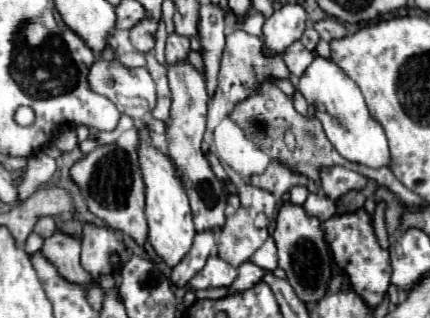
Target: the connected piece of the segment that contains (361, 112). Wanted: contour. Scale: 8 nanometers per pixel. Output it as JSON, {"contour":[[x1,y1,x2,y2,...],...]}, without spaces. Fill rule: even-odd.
{"contour":[[316,55,312,65,308,65,308,71,300,77,298,91,308,105,316,109,316,117,320,119,326,137,344,159,366,167,390,165,390,151,382,125,372,119,358,85,334,61]]}

